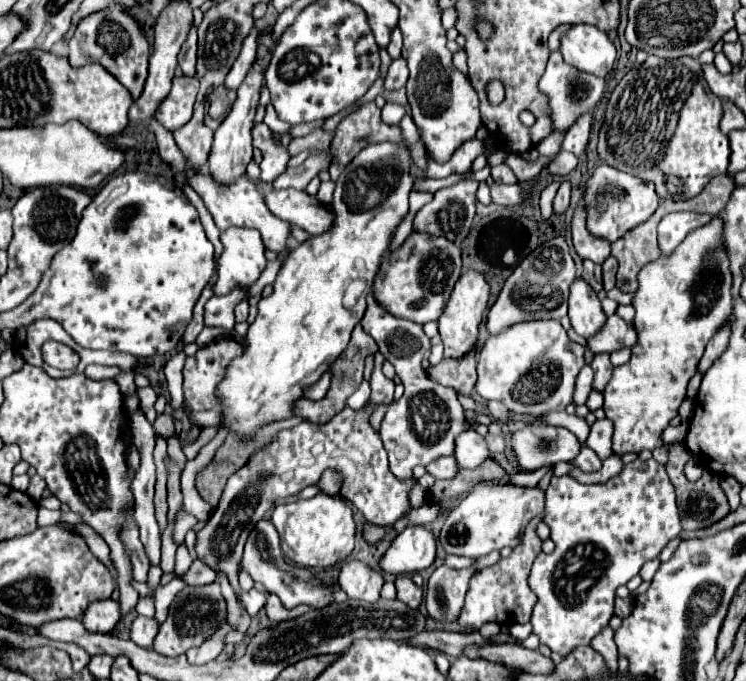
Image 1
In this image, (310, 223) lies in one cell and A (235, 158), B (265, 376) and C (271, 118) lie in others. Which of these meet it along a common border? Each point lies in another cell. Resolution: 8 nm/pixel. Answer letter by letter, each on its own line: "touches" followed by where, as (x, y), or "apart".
A: apart
B: touches (330, 224)
C: apart

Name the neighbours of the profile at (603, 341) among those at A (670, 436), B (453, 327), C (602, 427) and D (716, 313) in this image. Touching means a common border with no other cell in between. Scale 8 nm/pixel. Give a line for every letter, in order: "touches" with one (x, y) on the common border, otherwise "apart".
A: apart
B: apart
C: apart
D: touches (636, 335)

